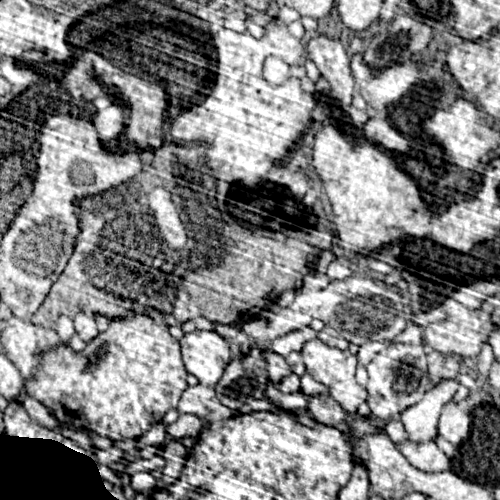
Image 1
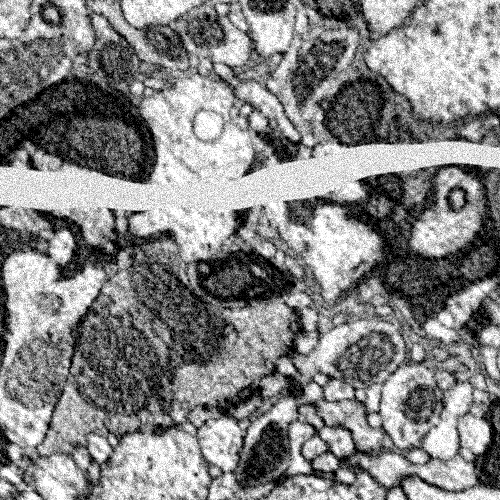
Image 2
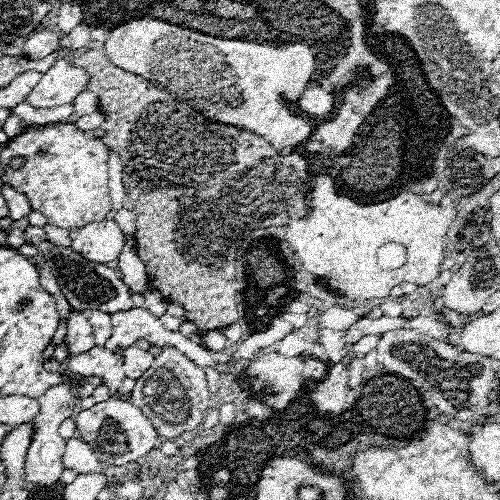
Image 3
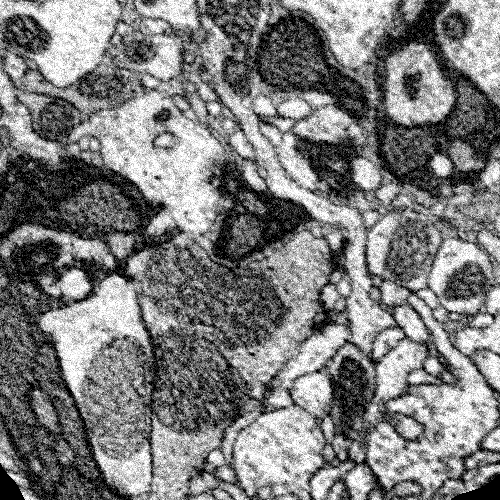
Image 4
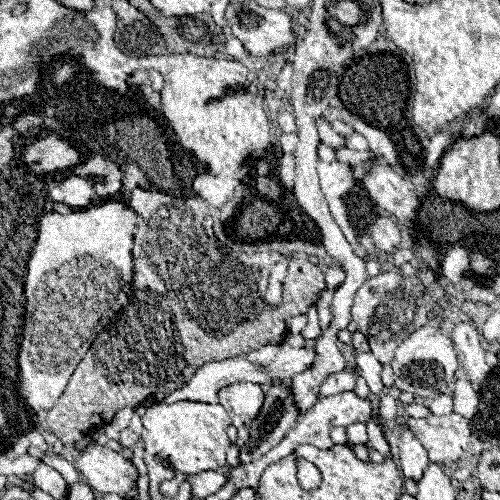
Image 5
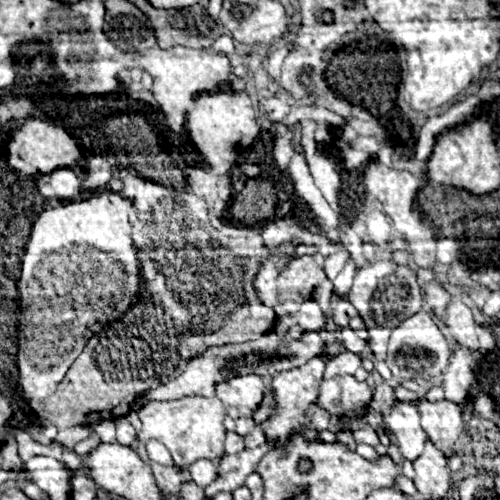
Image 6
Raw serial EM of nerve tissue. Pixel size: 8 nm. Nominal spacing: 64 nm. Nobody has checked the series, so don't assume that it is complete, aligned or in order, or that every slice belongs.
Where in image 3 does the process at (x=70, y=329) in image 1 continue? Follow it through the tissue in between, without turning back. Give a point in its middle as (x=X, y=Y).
(x=87, y=102)

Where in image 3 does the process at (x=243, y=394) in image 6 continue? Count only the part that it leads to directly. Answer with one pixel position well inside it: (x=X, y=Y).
(x=101, y=242)

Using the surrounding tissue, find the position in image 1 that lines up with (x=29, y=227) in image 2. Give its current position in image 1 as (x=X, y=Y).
(x=83, y=93)

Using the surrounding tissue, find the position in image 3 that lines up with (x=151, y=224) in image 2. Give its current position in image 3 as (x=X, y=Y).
(x=322, y=191)

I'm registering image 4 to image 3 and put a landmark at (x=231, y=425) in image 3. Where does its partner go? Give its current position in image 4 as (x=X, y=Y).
(x=393, y=183)

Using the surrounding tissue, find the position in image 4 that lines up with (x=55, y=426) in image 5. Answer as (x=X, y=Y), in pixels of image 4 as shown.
(x=160, y=499)

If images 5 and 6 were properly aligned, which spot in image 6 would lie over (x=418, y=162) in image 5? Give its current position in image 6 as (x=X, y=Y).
(x=408, y=149)

